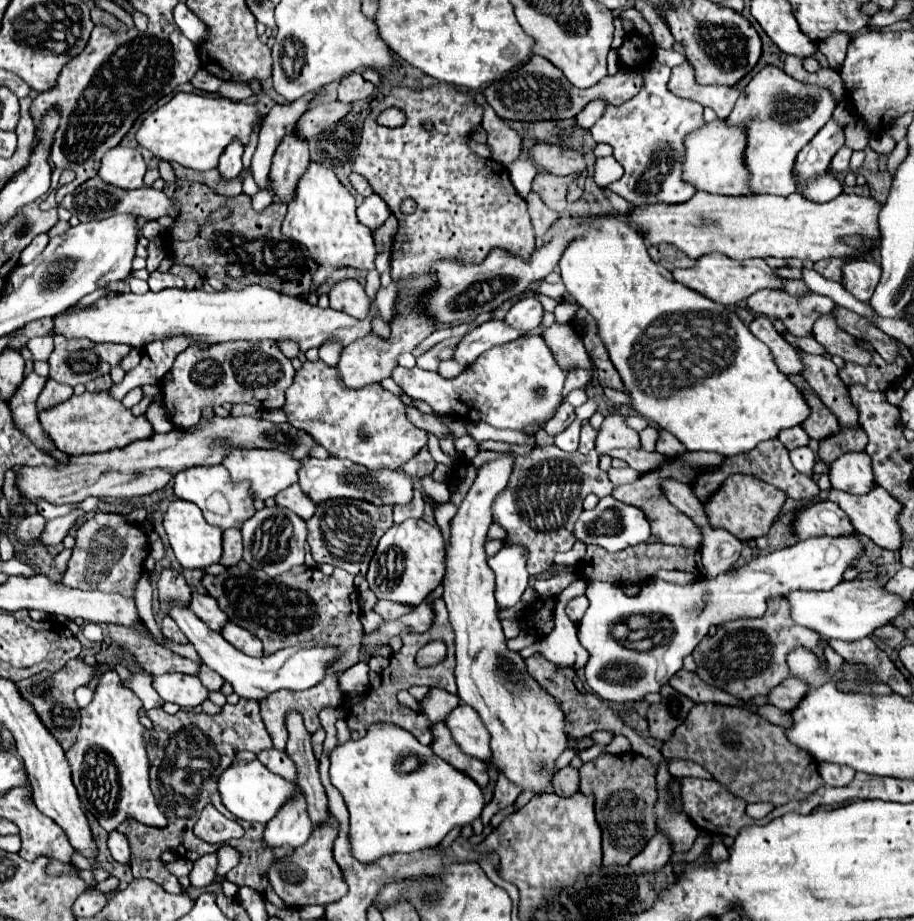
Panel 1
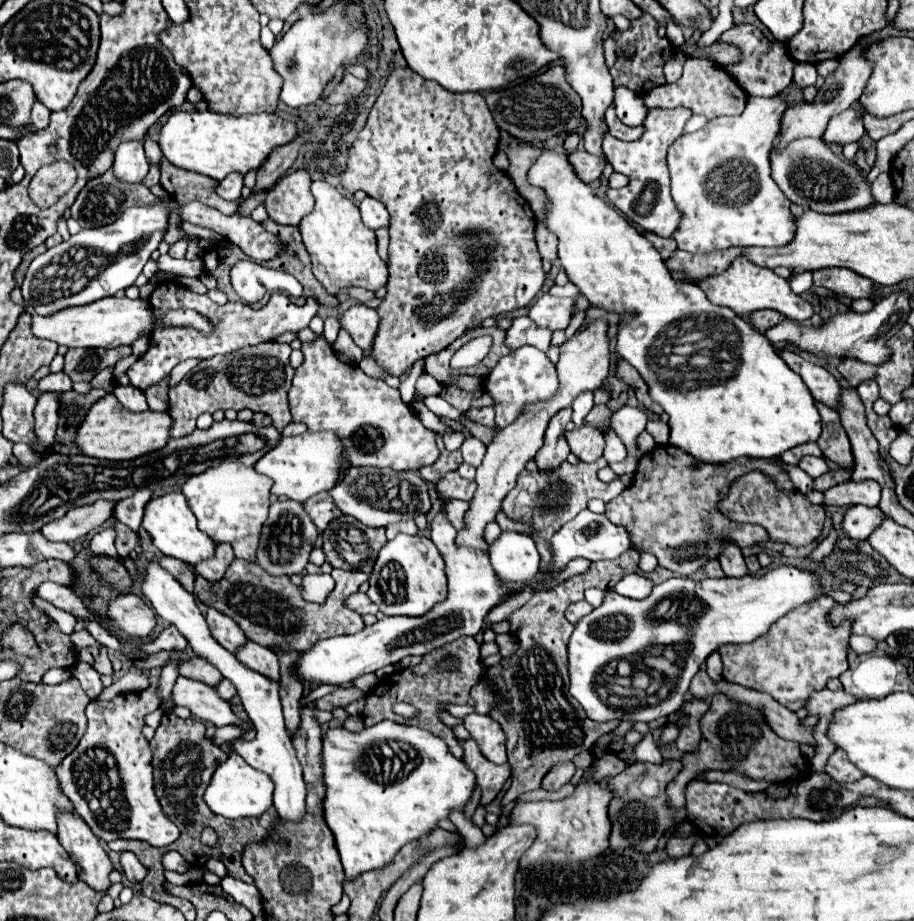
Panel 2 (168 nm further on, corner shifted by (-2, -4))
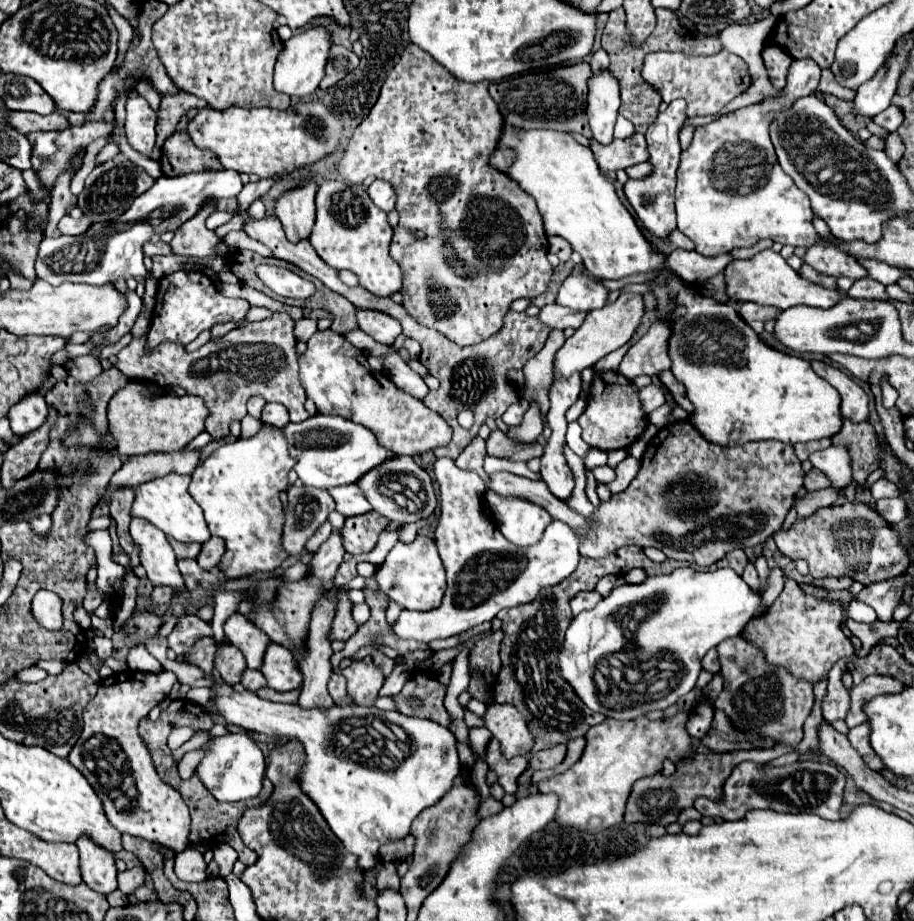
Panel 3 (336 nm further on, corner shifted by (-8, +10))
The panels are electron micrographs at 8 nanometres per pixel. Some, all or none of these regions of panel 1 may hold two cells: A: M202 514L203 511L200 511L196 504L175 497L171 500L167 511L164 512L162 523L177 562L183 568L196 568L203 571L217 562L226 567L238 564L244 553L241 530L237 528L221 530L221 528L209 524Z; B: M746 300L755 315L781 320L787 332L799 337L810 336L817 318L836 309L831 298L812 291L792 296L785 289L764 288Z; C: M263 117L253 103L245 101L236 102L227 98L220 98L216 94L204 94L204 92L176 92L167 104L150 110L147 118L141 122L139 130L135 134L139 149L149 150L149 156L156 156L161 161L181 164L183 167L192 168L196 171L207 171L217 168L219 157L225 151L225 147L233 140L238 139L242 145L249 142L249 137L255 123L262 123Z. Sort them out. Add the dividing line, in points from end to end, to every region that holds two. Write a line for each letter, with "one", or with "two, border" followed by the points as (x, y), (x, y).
A: two, border (224, 530), (221, 537), (222, 554), (220, 561)
B: one
C: one

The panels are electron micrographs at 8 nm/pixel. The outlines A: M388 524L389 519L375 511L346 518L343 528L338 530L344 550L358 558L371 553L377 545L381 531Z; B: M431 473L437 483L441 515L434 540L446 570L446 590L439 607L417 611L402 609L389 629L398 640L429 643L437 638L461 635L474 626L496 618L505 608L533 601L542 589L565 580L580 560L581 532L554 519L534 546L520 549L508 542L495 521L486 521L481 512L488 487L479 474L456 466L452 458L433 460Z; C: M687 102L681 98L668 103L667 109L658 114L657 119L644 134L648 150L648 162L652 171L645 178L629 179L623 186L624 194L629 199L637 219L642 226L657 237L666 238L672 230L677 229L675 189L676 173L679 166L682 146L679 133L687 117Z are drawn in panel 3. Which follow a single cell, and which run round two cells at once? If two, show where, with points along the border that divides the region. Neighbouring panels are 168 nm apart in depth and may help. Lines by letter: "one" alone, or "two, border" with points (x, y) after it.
A: one
B: one
C: one

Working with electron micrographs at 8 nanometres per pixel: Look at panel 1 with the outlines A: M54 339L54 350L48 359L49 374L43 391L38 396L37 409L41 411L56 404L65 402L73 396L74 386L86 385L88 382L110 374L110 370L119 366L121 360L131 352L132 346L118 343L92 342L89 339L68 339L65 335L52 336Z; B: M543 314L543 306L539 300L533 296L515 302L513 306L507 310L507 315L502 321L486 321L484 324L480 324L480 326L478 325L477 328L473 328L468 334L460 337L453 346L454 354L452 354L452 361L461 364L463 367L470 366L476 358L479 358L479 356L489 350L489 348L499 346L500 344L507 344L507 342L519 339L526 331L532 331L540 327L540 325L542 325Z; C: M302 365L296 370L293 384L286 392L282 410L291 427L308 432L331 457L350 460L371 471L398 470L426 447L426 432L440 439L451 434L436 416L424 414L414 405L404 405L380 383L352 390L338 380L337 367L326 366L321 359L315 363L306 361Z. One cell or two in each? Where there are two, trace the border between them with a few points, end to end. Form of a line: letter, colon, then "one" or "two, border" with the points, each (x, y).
A: two, border (48, 377), (61, 383), (73, 387)
B: two, border (502, 320), (505, 324), (513, 328), (520, 328), (524, 332)
C: two, border (405, 405), (404, 412), (406, 417), (416, 427), (426, 431)

